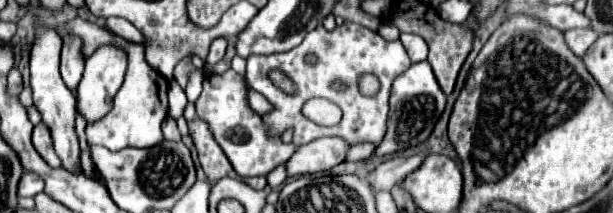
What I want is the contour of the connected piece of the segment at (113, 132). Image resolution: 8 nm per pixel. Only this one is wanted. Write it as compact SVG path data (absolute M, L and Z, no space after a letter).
M74 18L70 22L66 22L74 34L80 34L80 38L84 38L84 56L92 54L92 50L96 50L96 46L100 44L118 44L124 46L128 50L128 74L124 78L122 88L118 90L116 98L114 98L114 106L112 110L102 118L96 120L92 124L86 126L86 138L90 146L104 146L108 150L122 150L122 148L150 148L156 146L162 140L162 120L166 118L168 112L168 82L164 76L156 74L156 70L152 70L152 66L148 66L146 58L144 58L144 46L142 44L134 44L134 42L126 42L124 38L112 36L108 34L104 28L86 22L82 18Z

